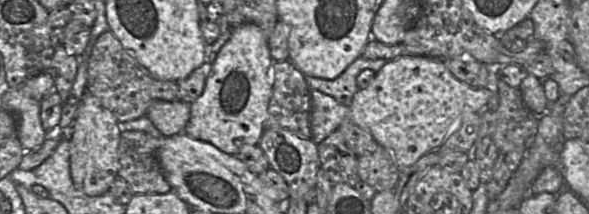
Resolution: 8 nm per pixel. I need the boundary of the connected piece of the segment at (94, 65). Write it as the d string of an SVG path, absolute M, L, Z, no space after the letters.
M110 30L102 33L95 41L87 66L87 91L97 97L102 106L111 111L119 123L146 116L150 104L155 100L168 102L180 100L177 82L155 78L122 46Z

